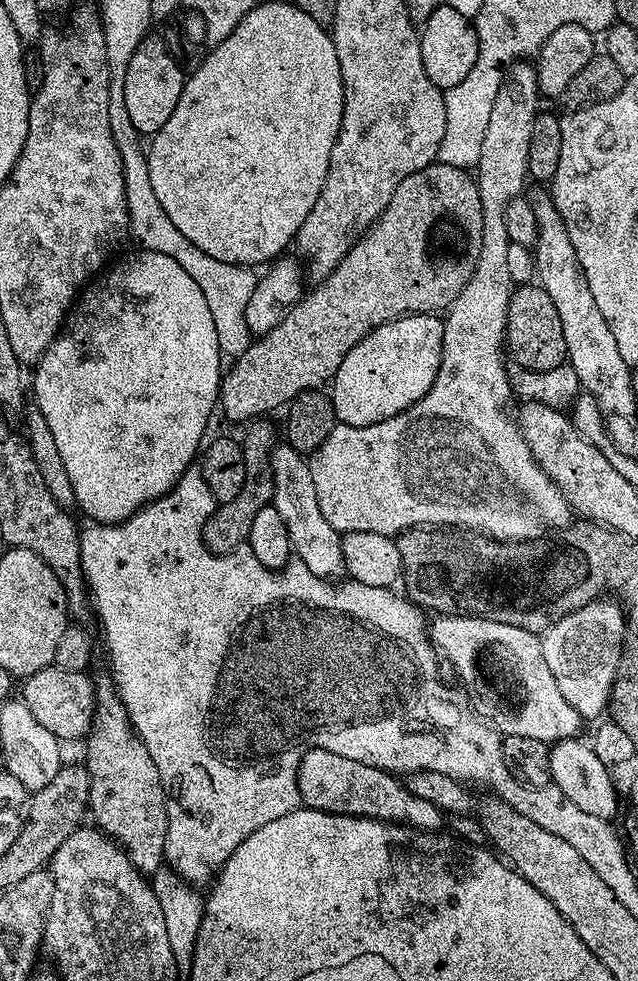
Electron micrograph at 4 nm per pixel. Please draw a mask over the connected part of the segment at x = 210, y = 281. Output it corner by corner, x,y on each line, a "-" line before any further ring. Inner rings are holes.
147,186
141,188
132,188
130,192
130,236
131,239
144,240
148,232
165,232
164,236
157,240
152,236
147,244
149,247
156,247
160,253
167,256
175,256
178,266
194,278
194,282
200,284
200,288
206,294
206,306
210,306
210,318
214,318
214,334
218,334
218,346
225,357
235,358
241,356
248,349
254,337
246,326
246,302
250,302
250,294
254,294
258,276
251,267
242,264
227,264
218,262
218,258
205,256
198,246
188,244
186,234
182,234
176,228
172,227
170,218
166,218
166,210
162,210
162,202
154,198
154,190
-
185,247
188,252
179,252
177,249

